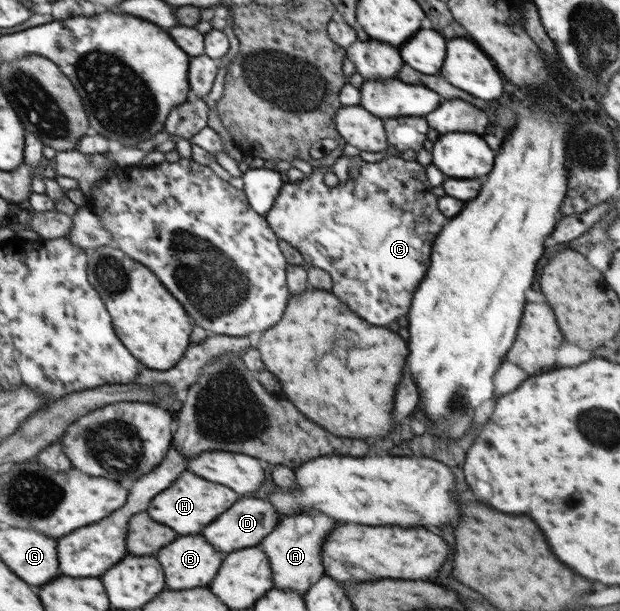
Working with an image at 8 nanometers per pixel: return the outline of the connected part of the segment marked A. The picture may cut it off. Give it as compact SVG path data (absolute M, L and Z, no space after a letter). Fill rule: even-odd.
M311 511L309 513L291 513L290 517L283 517L265 539L257 545L269 557L269 565L273 571L273 583L277 589L291 589L297 593L305 593L314 583L325 575L321 545L327 533L335 527L333 519L327 515Z

